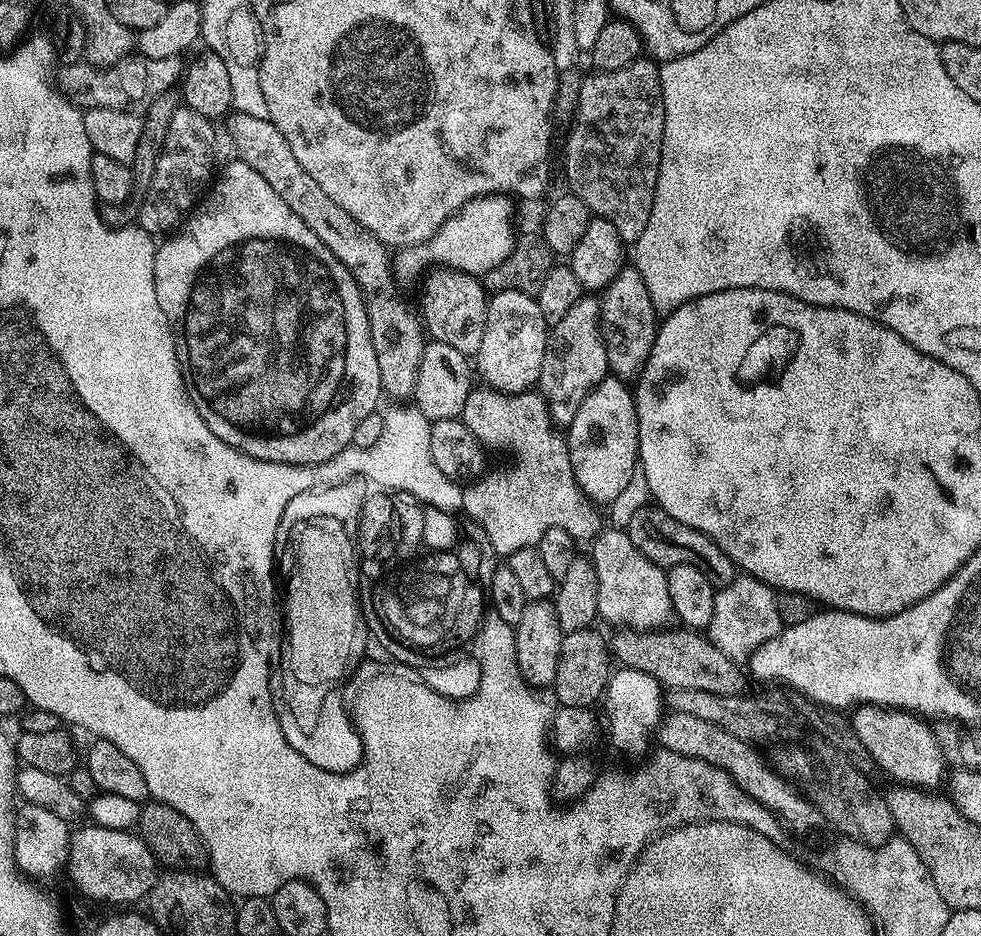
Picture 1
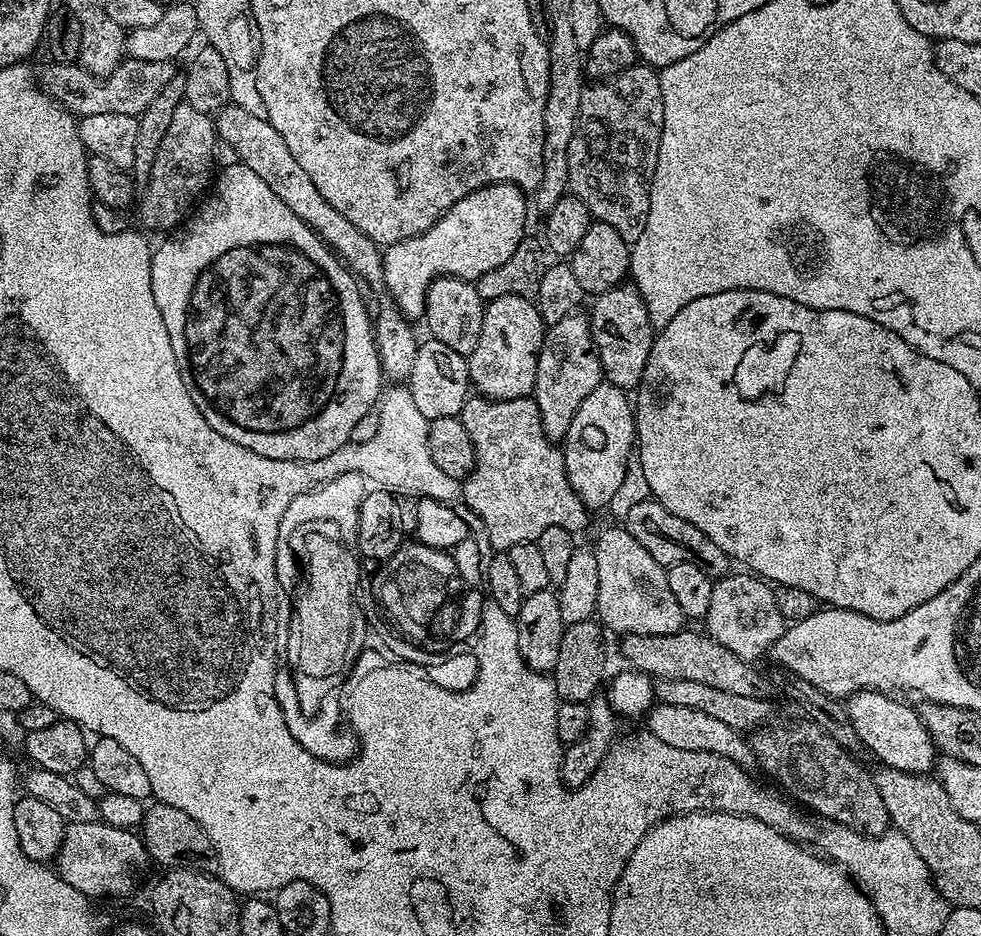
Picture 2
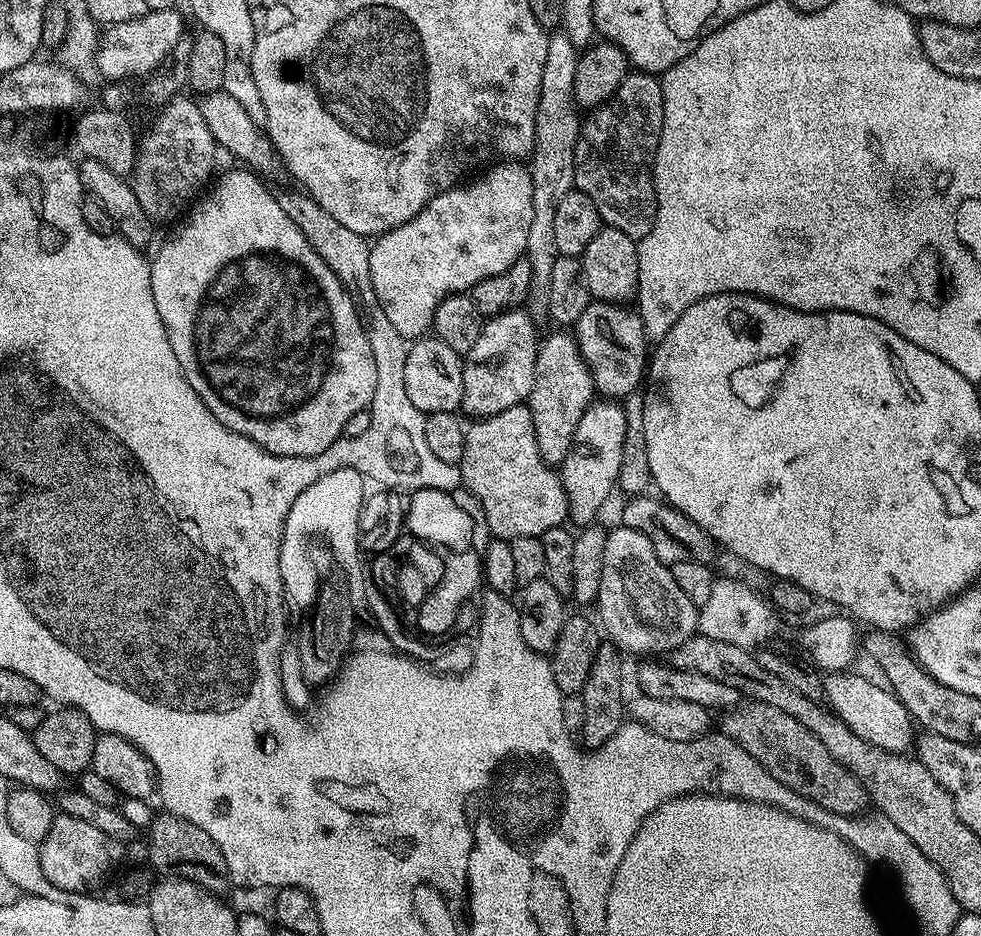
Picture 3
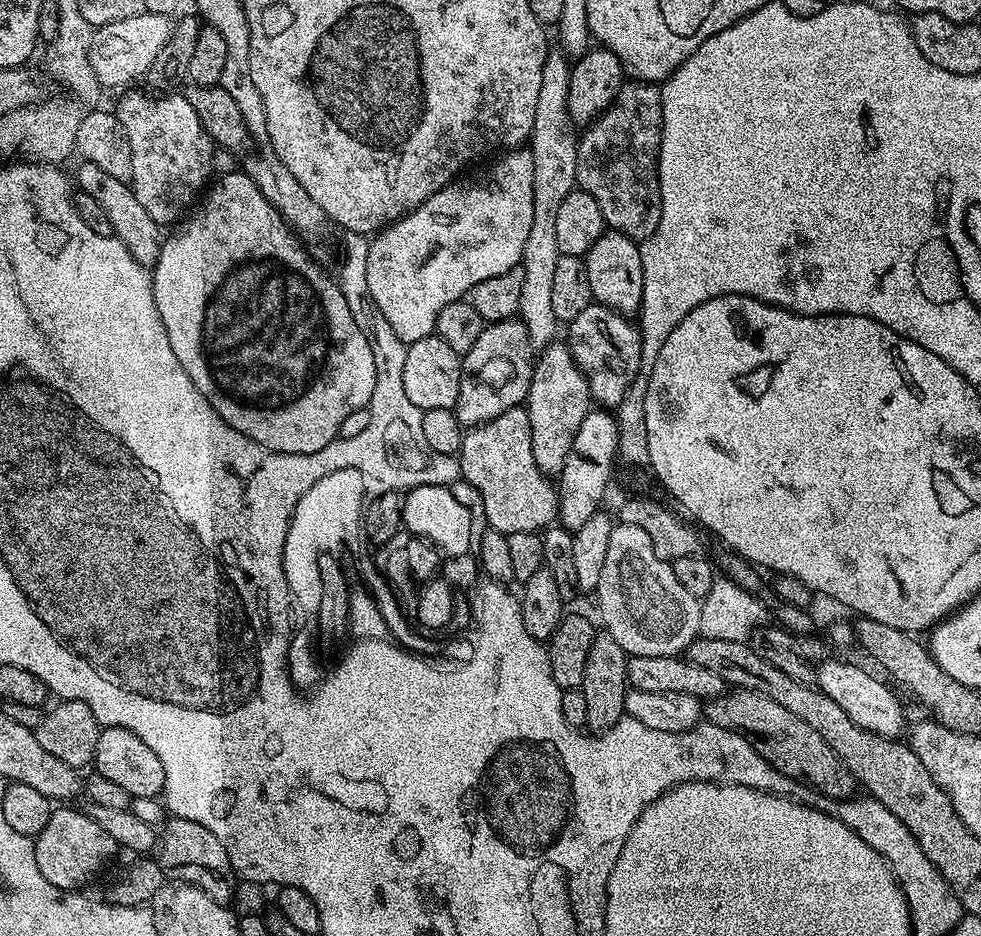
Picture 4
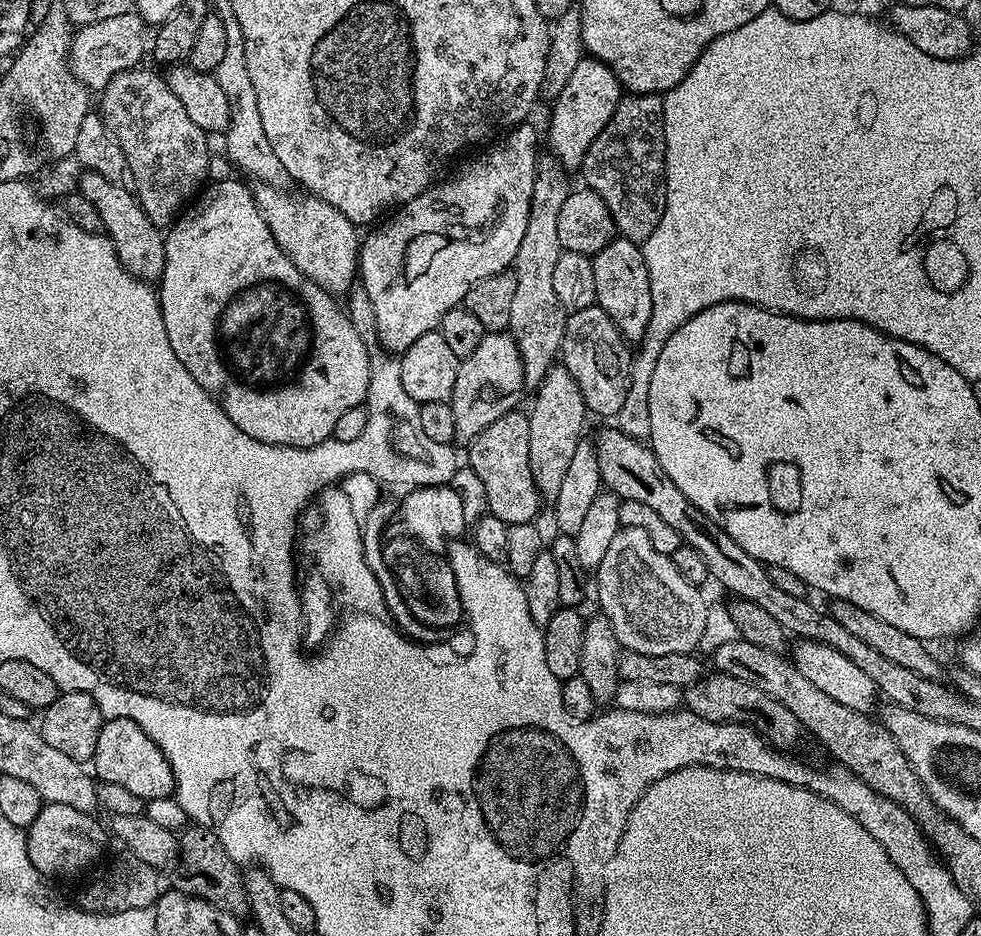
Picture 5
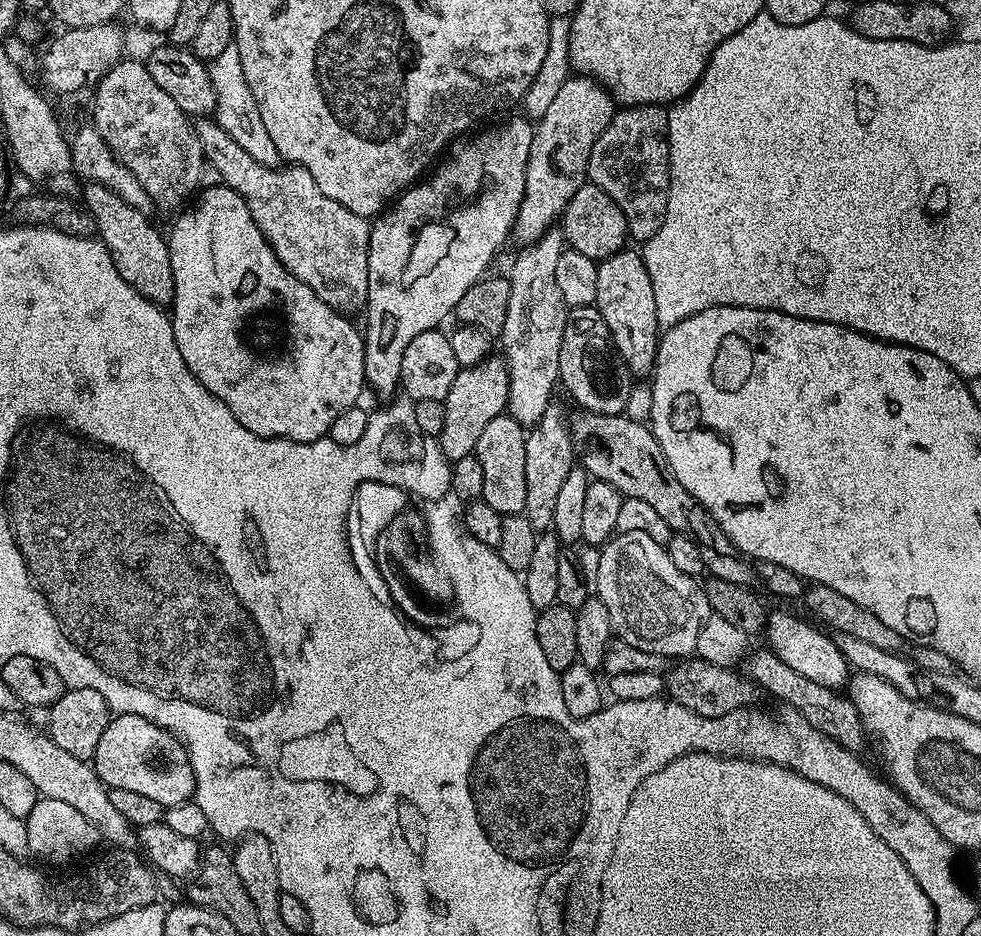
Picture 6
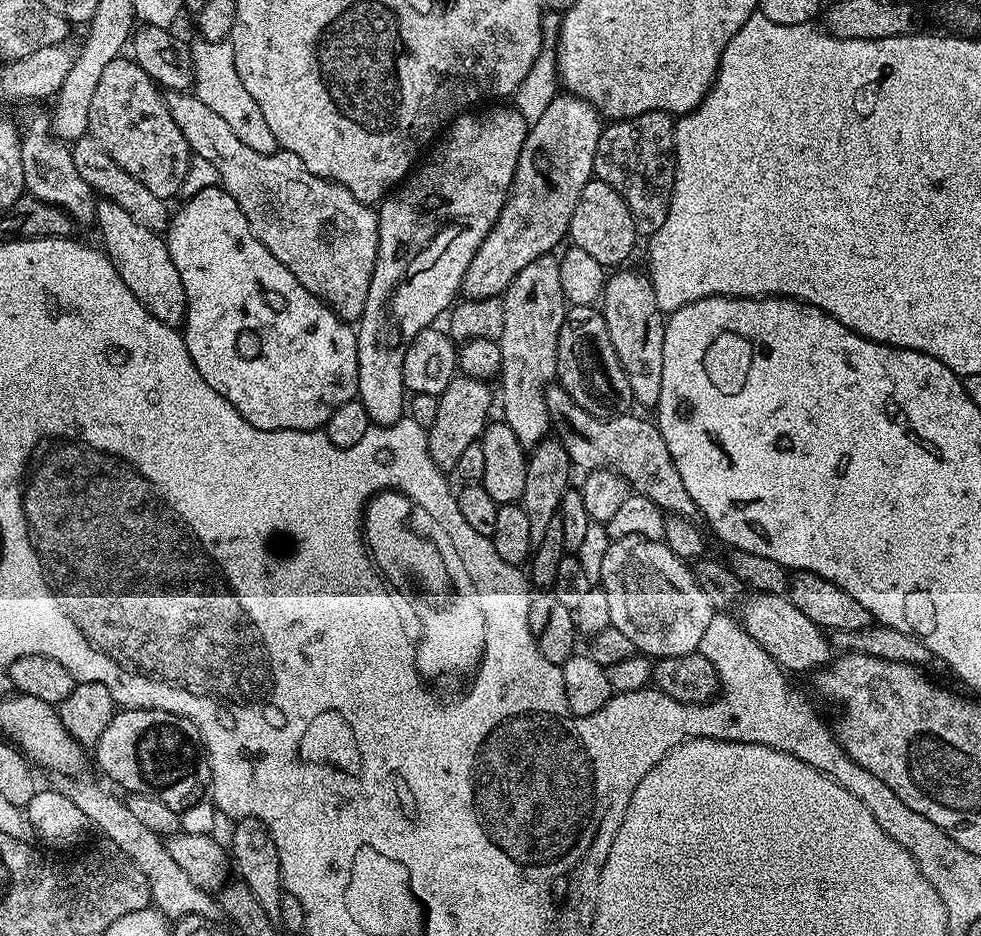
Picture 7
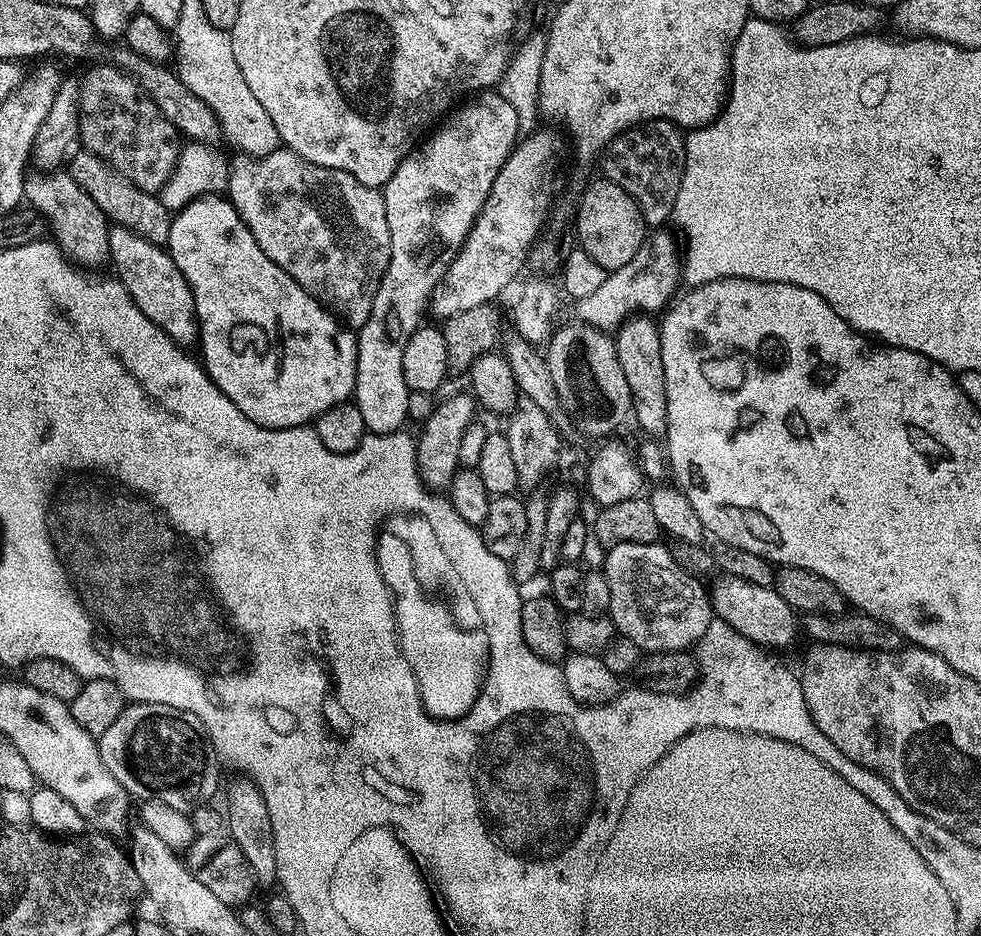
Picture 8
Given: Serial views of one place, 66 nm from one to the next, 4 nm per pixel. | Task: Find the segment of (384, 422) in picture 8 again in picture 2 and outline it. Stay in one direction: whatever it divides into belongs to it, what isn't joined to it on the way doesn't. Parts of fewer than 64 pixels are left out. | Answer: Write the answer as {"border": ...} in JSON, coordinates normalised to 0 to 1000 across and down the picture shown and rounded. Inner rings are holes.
{"border":[[[497,197],[463,216],[438,246],[394,262],[389,269],[390,307],[400,315],[399,324],[417,343],[424,344],[432,337],[436,307],[448,295],[466,295],[484,301],[495,288],[512,284],[536,252],[534,238],[538,235],[540,218],[534,213],[535,206],[525,197]]]}

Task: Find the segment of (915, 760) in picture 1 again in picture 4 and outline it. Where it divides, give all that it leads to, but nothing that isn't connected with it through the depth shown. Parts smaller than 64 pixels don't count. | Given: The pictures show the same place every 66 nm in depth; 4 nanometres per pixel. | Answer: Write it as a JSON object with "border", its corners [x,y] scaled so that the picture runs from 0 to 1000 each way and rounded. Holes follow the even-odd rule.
{"border":[[[840,705],[831,710],[831,716],[831,734],[850,746],[850,750],[862,759],[866,771],[879,780],[887,780],[893,786],[916,787],[913,785],[922,778],[922,756],[917,753],[916,746],[895,723],[888,722],[883,715],[876,714],[873,709],[863,709],[860,705]]]}

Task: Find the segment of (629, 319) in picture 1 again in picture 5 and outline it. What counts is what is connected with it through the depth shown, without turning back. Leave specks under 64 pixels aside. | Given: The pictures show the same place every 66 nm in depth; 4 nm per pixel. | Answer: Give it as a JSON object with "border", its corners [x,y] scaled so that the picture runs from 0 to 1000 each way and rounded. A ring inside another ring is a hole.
{"border":[[[604,327],[584,333],[576,341],[570,384],[573,392],[581,395],[581,404],[589,408],[589,417],[593,417],[600,441],[628,446],[634,429],[638,429],[638,417],[642,417],[645,379],[641,364],[636,362],[630,348],[622,344],[618,331]]]}

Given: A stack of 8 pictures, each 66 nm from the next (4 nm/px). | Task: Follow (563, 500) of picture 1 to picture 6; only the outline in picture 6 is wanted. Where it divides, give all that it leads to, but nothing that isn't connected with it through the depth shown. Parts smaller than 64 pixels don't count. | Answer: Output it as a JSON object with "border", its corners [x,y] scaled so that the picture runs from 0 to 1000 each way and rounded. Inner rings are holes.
{"border":[[[517,442],[504,447],[495,455],[495,459],[487,468],[487,476],[483,486],[487,494],[491,494],[491,524],[492,534],[504,545],[508,545],[510,550],[529,551],[536,541],[536,457],[529,453],[522,444]]]}

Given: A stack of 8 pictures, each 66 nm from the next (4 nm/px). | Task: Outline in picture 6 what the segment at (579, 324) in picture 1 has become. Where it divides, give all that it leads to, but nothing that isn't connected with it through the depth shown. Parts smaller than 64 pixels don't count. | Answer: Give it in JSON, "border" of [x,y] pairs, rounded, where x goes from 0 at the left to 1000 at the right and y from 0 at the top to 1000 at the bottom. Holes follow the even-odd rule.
{"border":[[[567,429],[560,431],[552,447],[536,462],[536,541],[532,549],[548,571],[562,565],[569,524],[573,524],[577,506],[581,506],[587,495],[587,479],[579,463],[577,440]]]}

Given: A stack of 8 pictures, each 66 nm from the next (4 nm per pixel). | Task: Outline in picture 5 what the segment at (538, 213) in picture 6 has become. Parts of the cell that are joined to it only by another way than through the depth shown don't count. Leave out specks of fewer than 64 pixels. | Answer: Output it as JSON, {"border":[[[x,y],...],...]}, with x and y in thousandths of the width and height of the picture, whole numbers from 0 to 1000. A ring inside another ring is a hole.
{"border":[[[596,59],[589,66],[589,72],[581,79],[577,92],[562,108],[563,125],[559,128],[558,161],[566,167],[576,181],[590,181],[597,169],[597,160],[601,160],[601,152],[618,139],[618,130],[626,126],[626,118],[630,113],[634,95],[626,75],[618,71],[618,66],[607,64]]]}

